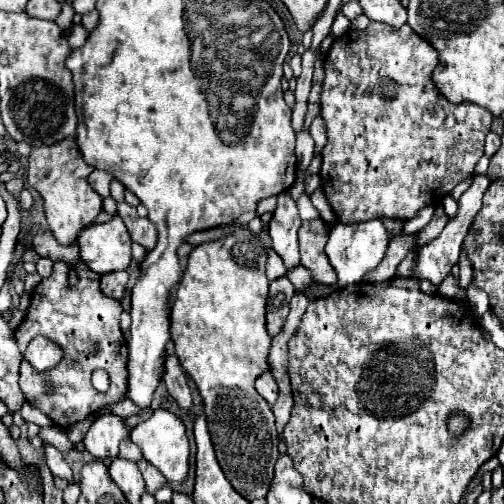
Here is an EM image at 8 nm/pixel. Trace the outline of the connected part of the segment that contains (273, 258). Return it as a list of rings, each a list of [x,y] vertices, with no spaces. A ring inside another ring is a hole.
[[[268,248],[268,264],[266,264],[266,276],[268,280],[276,280],[280,276],[284,276],[284,264],[280,264],[280,256],[276,256],[270,248]]]

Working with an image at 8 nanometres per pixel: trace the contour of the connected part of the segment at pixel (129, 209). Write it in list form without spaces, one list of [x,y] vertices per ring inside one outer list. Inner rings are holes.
[[[118,202],[116,214],[120,214],[122,222],[126,224],[130,236],[134,242],[142,244],[146,250],[152,250],[158,242],[158,230],[152,222],[148,222],[148,218],[140,218],[136,214],[136,208],[126,204],[126,202]]]

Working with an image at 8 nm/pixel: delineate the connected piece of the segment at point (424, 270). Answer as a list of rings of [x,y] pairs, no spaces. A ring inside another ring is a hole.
[[[476,174],[472,178],[470,188],[458,200],[458,212],[456,212],[456,216],[448,220],[448,224],[442,230],[442,234],[436,240],[432,240],[432,244],[426,244],[424,248],[418,248],[418,260],[416,260],[416,270],[414,270],[414,274],[416,274],[418,280],[430,280],[434,286],[440,286],[442,280],[450,274],[452,266],[458,264],[462,242],[464,242],[464,238],[466,238],[466,234],[468,234],[468,230],[470,230],[476,214],[482,208],[482,196],[484,196],[488,184],[490,184],[488,174]]]

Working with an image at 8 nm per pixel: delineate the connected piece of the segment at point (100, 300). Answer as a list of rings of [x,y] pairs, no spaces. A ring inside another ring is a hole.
[[[56,262],[54,272],[50,278],[44,278],[30,296],[30,308],[26,312],[26,318],[22,324],[14,330],[16,342],[20,346],[20,352],[24,354],[26,346],[34,336],[46,336],[62,346],[64,356],[58,366],[54,366],[48,372],[36,372],[26,358],[20,362],[20,388],[26,396],[26,400],[40,408],[56,426],[70,426],[86,416],[100,410],[104,404],[120,402],[128,392],[128,374],[126,374],[126,362],[128,362],[128,348],[126,340],[120,332],[120,314],[122,306],[118,300],[112,300],[100,292],[100,276],[86,268],[84,262]],[[68,272],[78,272],[78,284],[74,288],[68,288]],[[102,368],[110,376],[110,390],[106,394],[100,394],[94,390],[90,382],[90,374]]]

